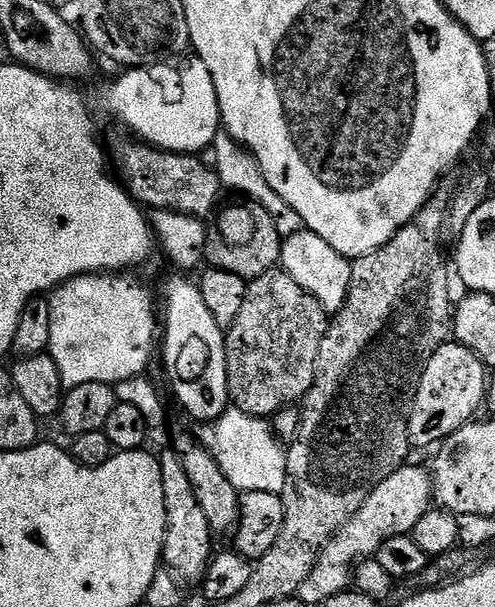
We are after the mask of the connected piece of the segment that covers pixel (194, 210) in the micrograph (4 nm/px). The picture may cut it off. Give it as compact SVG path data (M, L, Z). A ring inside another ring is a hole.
M139 140L131 141L118 143L110 150L110 158L119 181L141 207L152 212L169 210L201 220L208 220L212 213L212 217L217 213L221 205L222 185L215 169L208 162L207 166L202 160L203 157L175 154L169 150L157 150L155 146Z

